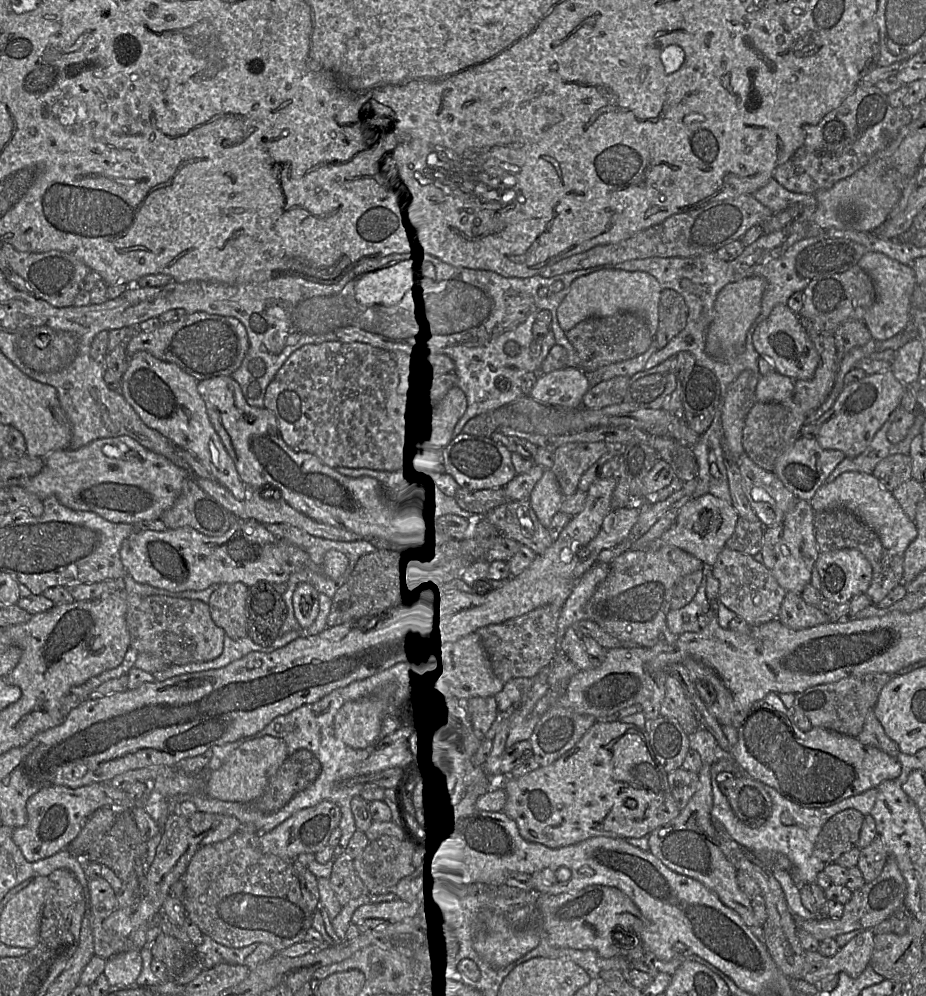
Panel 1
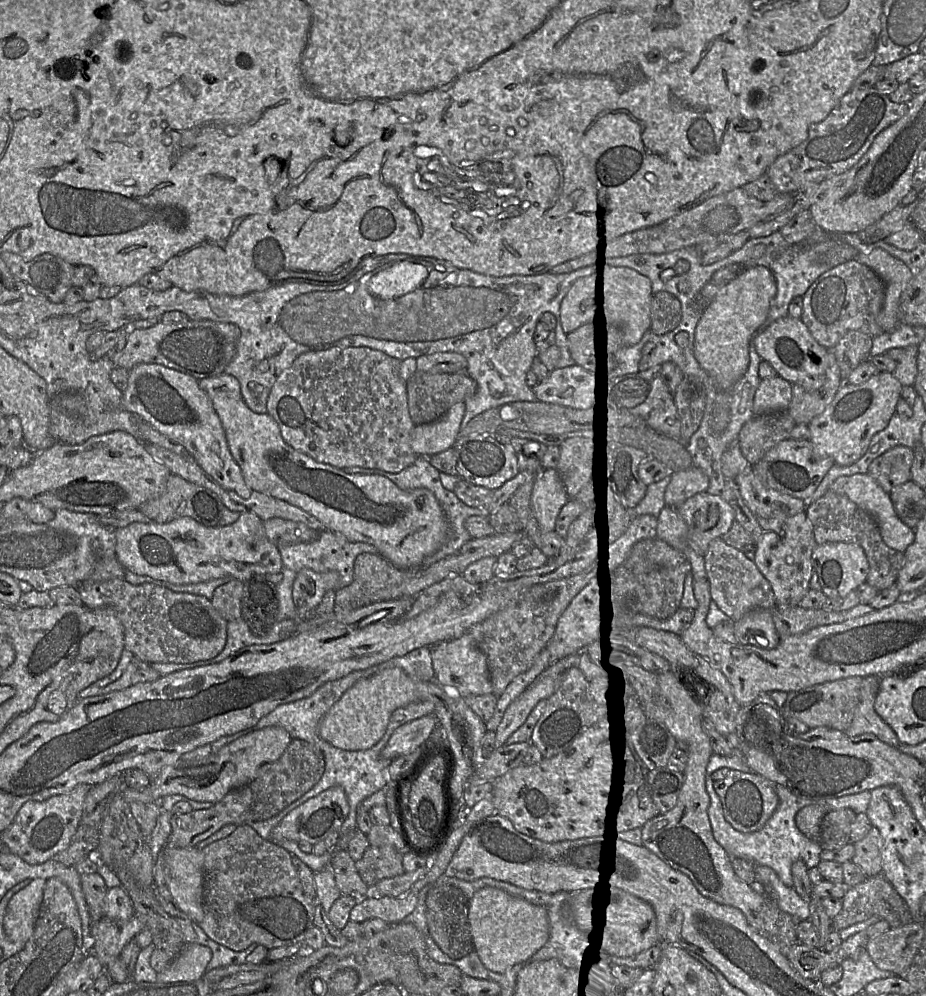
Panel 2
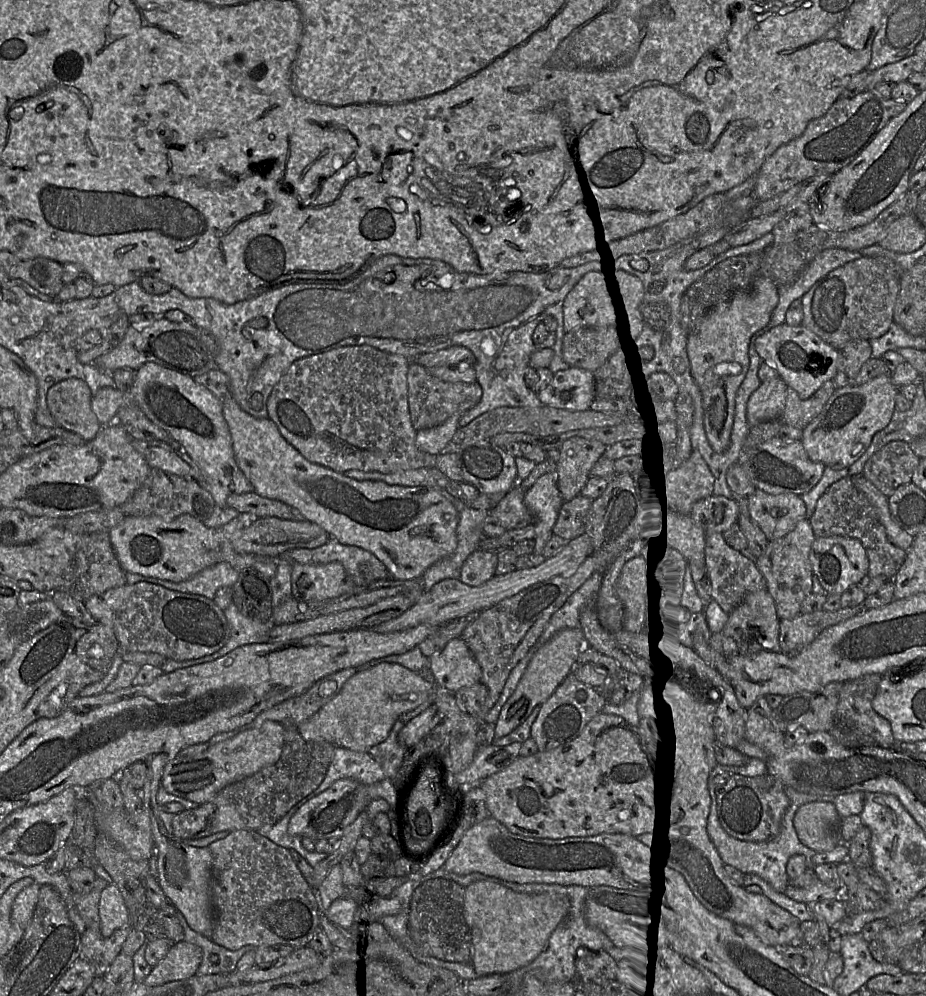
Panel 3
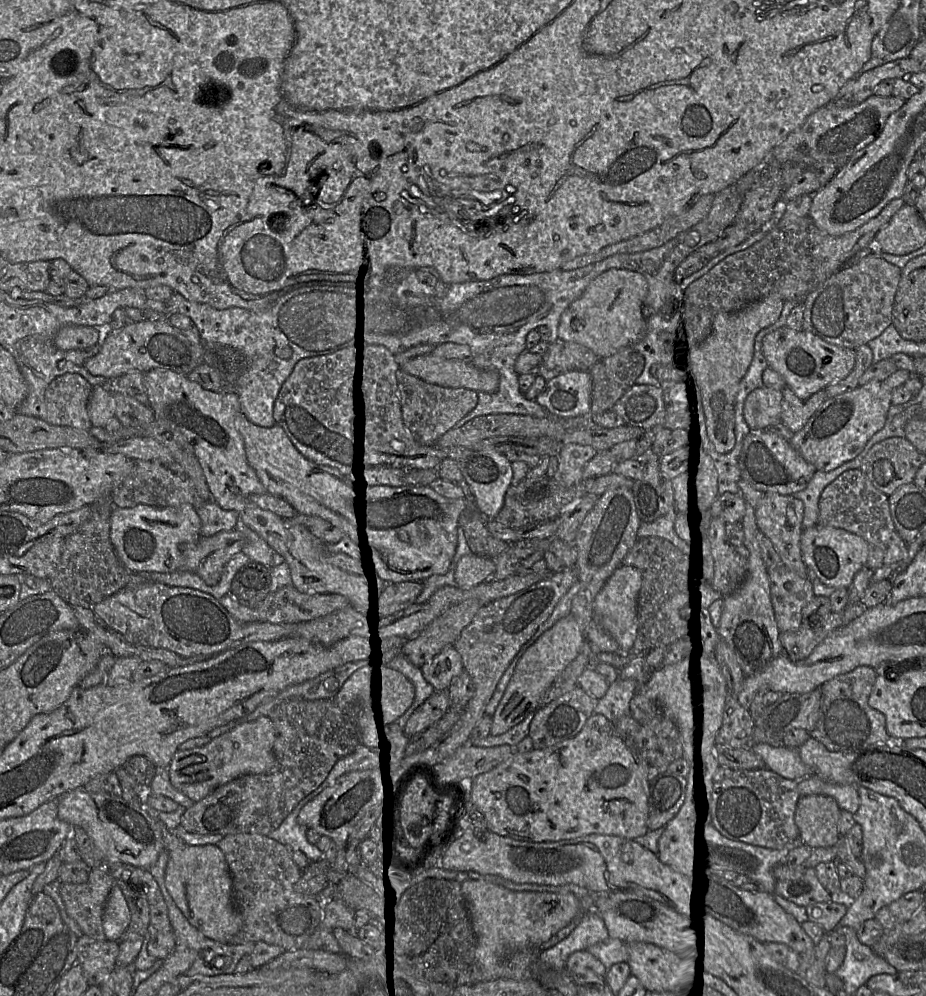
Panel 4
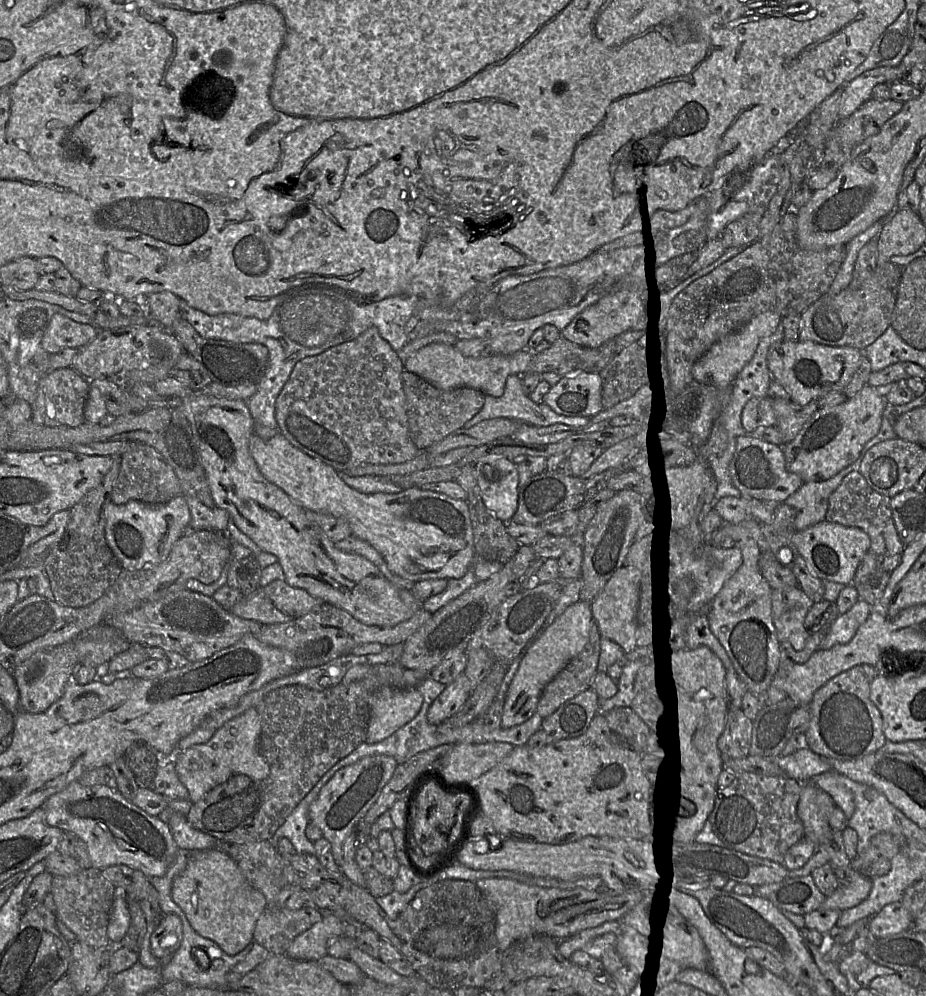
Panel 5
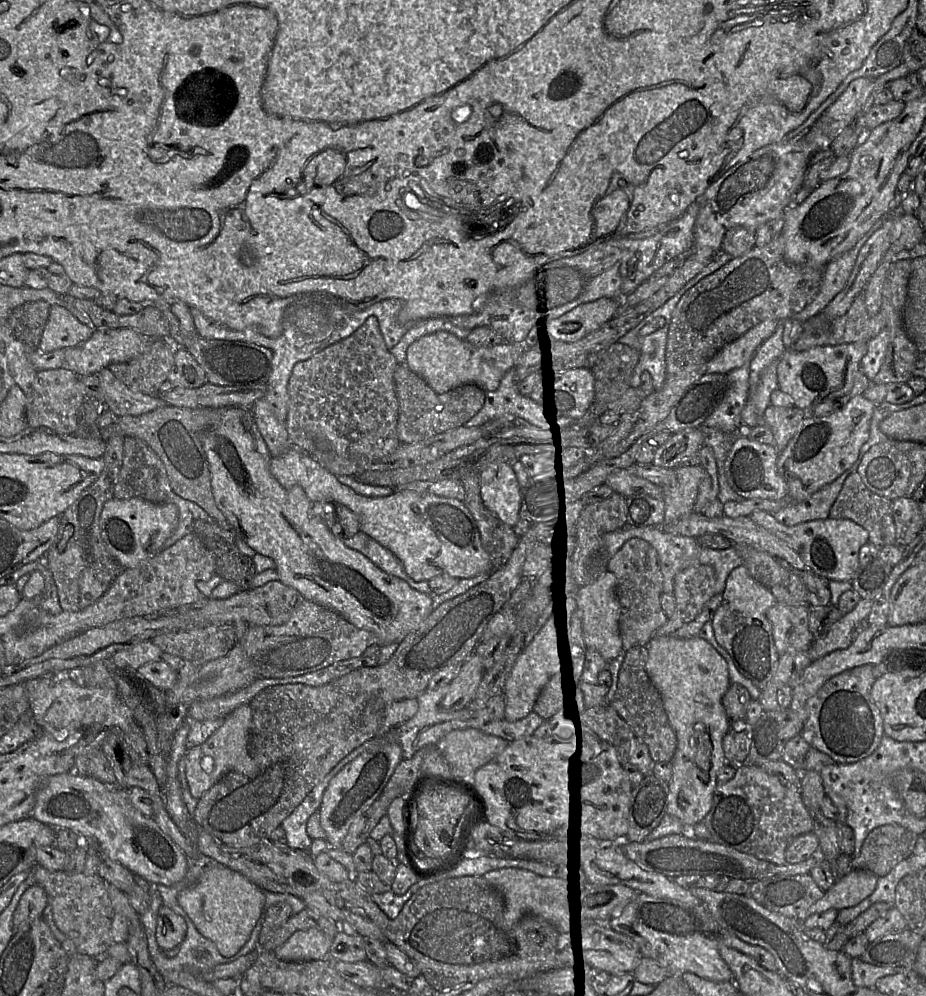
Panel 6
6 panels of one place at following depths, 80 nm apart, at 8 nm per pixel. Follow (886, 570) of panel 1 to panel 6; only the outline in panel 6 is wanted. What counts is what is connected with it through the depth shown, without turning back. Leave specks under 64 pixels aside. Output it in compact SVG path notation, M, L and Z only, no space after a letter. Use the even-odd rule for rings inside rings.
M858 472L851 473L845 480L843 487L830 510L830 518L850 519L865 528L869 533L869 541L883 548L896 544L896 527L892 514L892 501L869 490Z

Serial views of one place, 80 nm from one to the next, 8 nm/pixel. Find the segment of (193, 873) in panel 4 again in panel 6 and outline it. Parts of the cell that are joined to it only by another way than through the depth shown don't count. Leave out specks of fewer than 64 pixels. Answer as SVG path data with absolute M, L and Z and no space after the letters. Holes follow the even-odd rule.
M223 864L207 868L195 884L179 892L177 901L197 930L215 943L224 957L231 957L246 944L264 912L264 891L241 873Z

